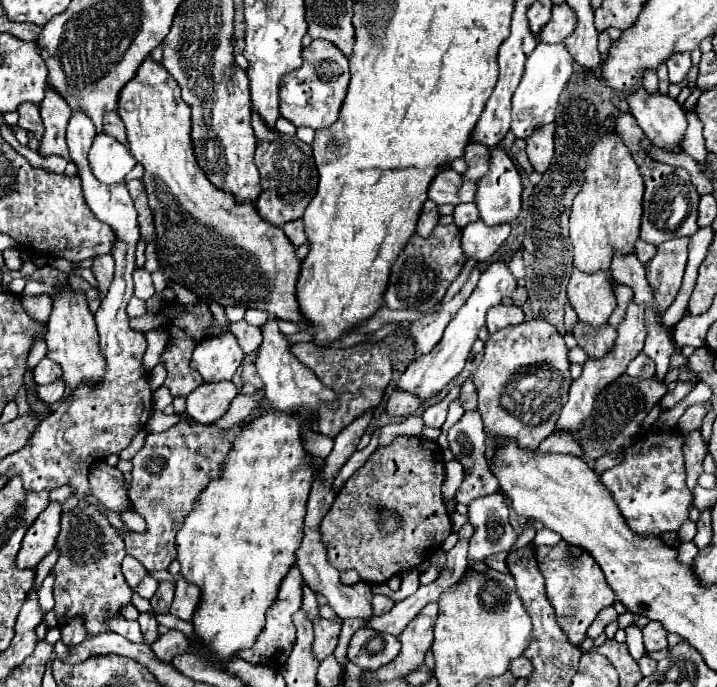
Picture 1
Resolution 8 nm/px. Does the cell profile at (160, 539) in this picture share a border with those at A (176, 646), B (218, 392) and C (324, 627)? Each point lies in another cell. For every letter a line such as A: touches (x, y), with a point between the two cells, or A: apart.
A: apart
B: touches (203, 424)
C: apart

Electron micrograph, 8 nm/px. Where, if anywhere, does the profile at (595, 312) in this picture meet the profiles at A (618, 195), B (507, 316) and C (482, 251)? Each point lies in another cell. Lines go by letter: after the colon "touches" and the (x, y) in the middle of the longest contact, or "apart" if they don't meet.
A: touches (591, 273)
B: apart
C: apart

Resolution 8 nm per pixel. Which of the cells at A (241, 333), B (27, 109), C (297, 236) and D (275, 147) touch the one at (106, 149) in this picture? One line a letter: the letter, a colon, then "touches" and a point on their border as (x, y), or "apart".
A: apart
B: apart
C: apart
D: apart

